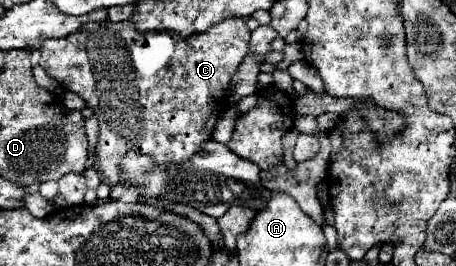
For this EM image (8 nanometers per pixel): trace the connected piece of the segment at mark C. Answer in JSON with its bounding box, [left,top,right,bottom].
[39,18,251,188]

